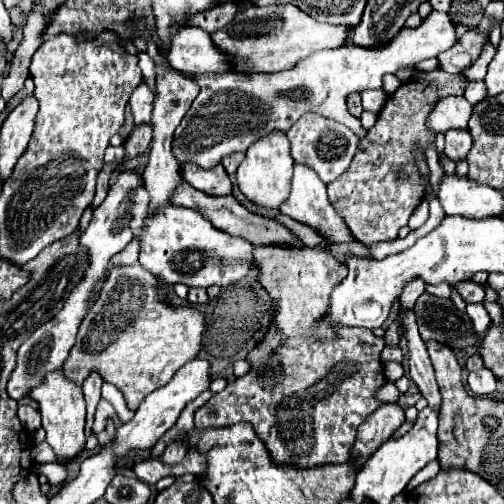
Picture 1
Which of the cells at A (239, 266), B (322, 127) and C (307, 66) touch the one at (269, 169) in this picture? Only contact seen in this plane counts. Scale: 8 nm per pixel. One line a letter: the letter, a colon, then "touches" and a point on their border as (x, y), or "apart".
A: apart
B: touches (289, 148)
C: touches (265, 135)

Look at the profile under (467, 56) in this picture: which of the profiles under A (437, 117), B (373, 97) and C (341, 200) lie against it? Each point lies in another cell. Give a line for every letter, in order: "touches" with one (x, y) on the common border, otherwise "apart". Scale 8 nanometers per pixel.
A: apart
B: apart
C: touches (449, 72)

